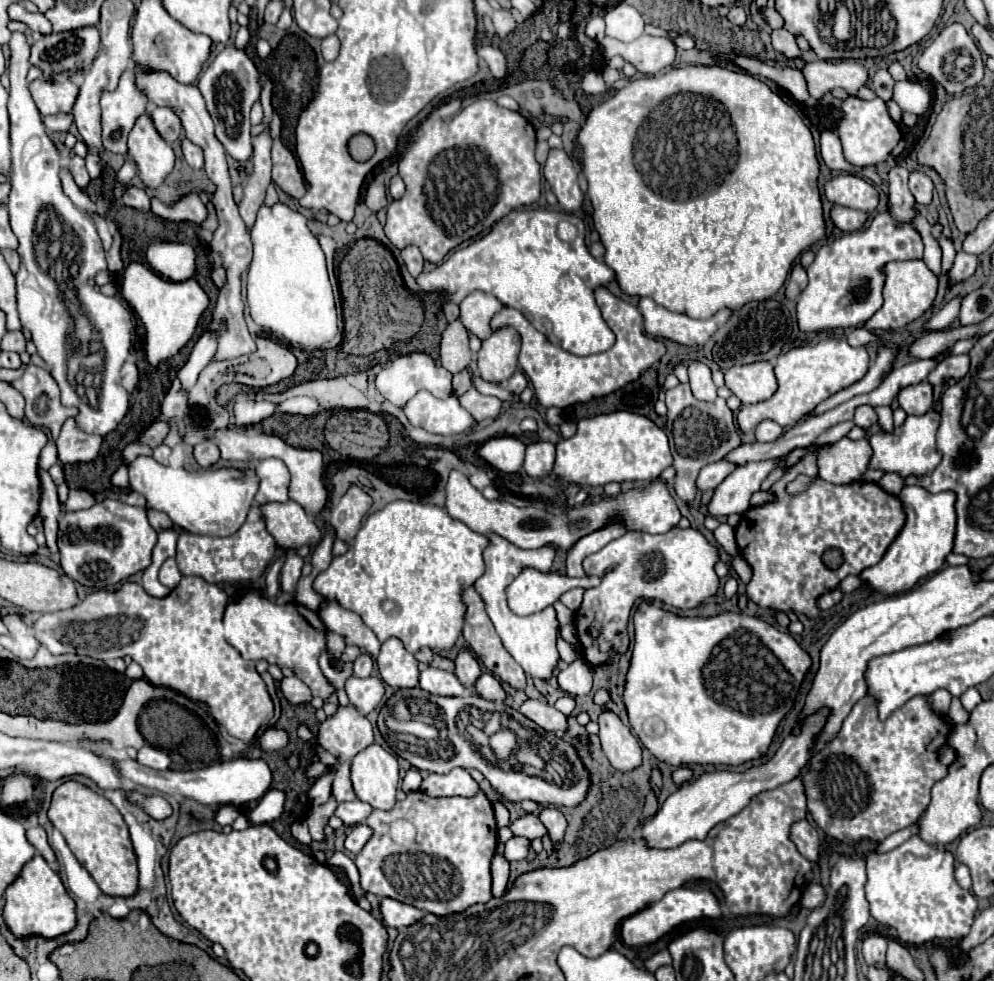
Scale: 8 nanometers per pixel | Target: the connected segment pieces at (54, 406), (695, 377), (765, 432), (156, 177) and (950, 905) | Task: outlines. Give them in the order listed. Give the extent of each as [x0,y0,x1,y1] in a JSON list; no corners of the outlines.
[[12,364,78,438],[688,362,716,400],[756,420,784,442],[128,116,174,188],[866,836,978,946]]

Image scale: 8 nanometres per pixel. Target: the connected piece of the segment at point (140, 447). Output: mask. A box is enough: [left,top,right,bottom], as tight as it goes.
[122,442,152,464]

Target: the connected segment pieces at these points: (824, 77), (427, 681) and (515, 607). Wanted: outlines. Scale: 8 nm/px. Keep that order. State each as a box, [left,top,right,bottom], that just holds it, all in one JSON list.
[[802,58,868,100],[420,666,466,696],[506,568,602,614]]

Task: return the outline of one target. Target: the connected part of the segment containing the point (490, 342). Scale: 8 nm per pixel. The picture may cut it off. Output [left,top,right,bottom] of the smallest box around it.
[478,326,520,384]

